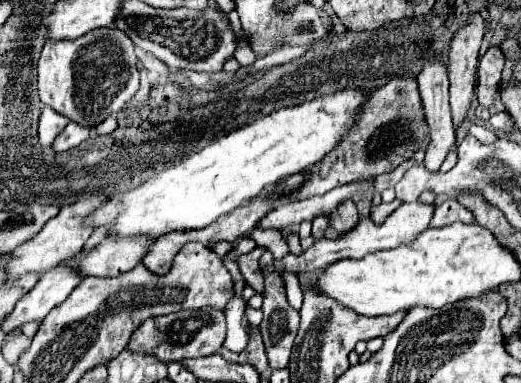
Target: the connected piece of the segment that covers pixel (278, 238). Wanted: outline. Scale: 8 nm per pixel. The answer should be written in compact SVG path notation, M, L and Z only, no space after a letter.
M253 230L249 234L259 246L273 252L275 258L283 258L289 252L289 246L285 242L285 236L281 230Z

